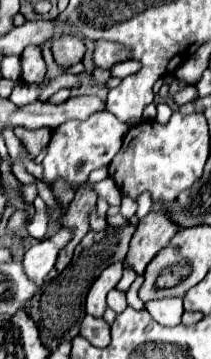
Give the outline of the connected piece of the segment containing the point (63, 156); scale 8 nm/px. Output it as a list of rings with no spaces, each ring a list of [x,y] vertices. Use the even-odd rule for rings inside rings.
[[[101,111],[91,115],[87,121],[67,121],[61,127],[57,127],[51,133],[49,149],[43,159],[43,169],[45,169],[45,179],[55,181],[57,177],[63,177],[71,185],[81,185],[89,179],[89,173],[105,167],[111,163],[111,159],[119,153],[123,135],[129,127],[121,123],[113,113]]]

